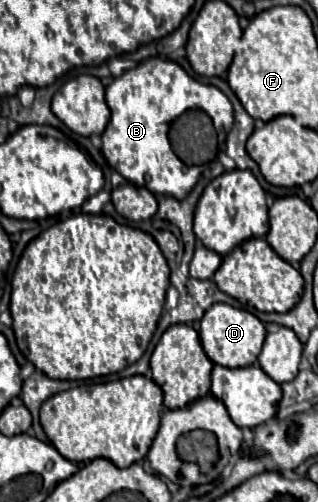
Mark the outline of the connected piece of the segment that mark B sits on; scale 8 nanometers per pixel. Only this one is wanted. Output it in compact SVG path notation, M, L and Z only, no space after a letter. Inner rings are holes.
M161 57L148 58L138 63L136 68L114 78L108 86L108 108L112 118L102 134L102 154L108 164L130 184L144 186L152 194L166 194L176 200L184 200L188 196L196 186L203 167L182 164L178 162L178 156L170 152L170 142L166 140L170 120L180 116L184 110L200 108L212 118L220 144L226 142L226 134L234 122L232 104L216 86L200 84L188 76L180 64Z

